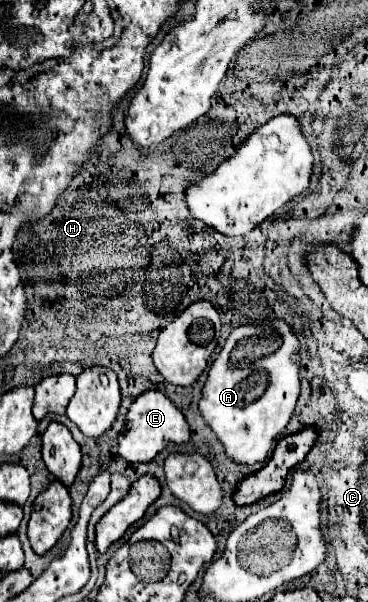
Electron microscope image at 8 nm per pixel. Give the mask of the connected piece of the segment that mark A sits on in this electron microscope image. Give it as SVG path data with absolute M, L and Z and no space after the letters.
M275 318L261 328L251 324L239 326L229 334L223 350L209 368L199 410L223 442L231 460L255 464L267 458L295 412L301 392L299 368L299 340L283 318Z

